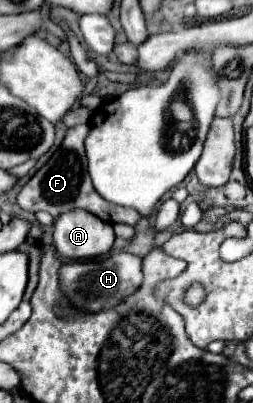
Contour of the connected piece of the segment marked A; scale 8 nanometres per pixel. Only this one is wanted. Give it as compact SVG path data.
M85 210L65 212L53 224L53 246L63 260L107 256L113 250L113 242L113 226Z

